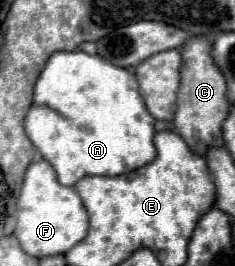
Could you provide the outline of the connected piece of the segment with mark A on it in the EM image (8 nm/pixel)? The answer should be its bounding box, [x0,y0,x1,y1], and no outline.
[26,50,156,186]

